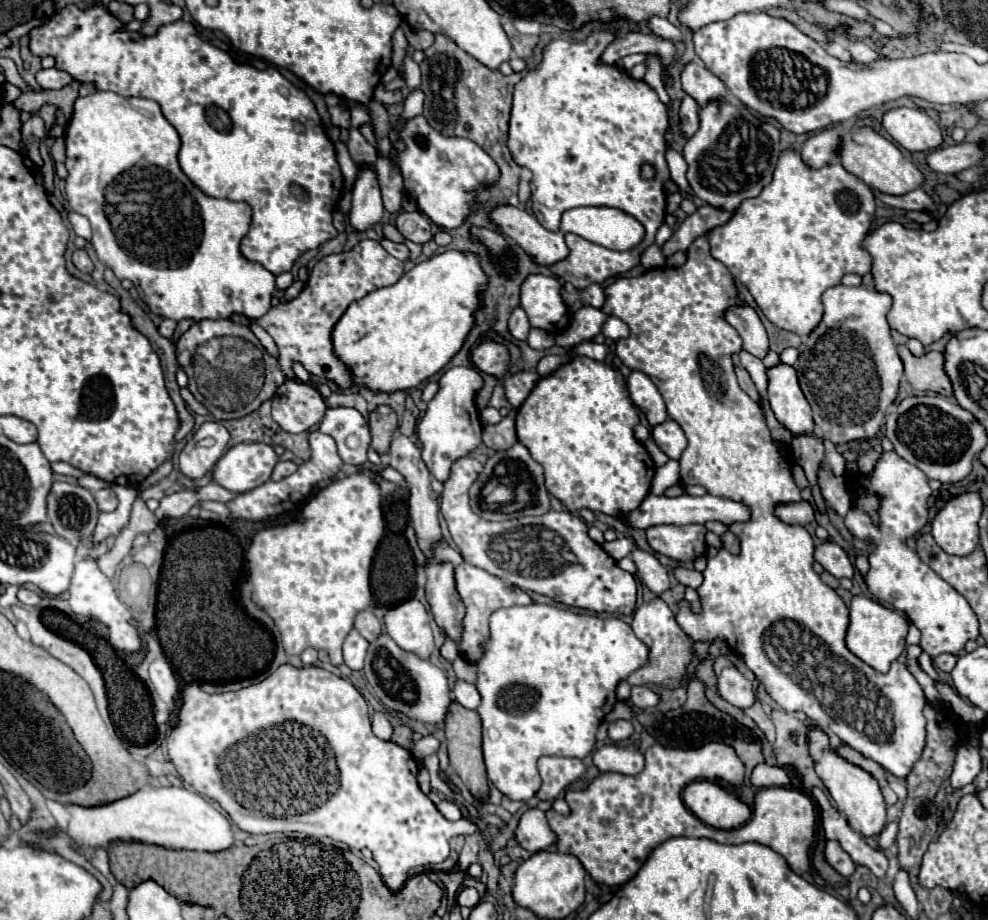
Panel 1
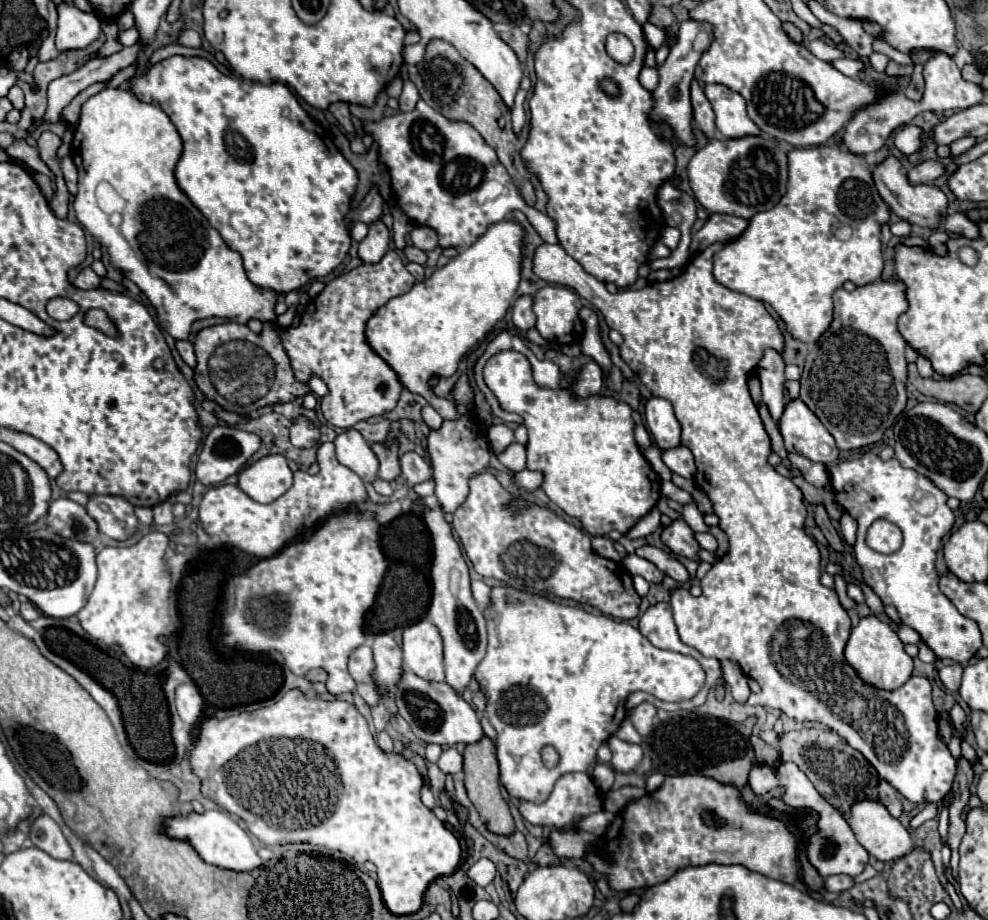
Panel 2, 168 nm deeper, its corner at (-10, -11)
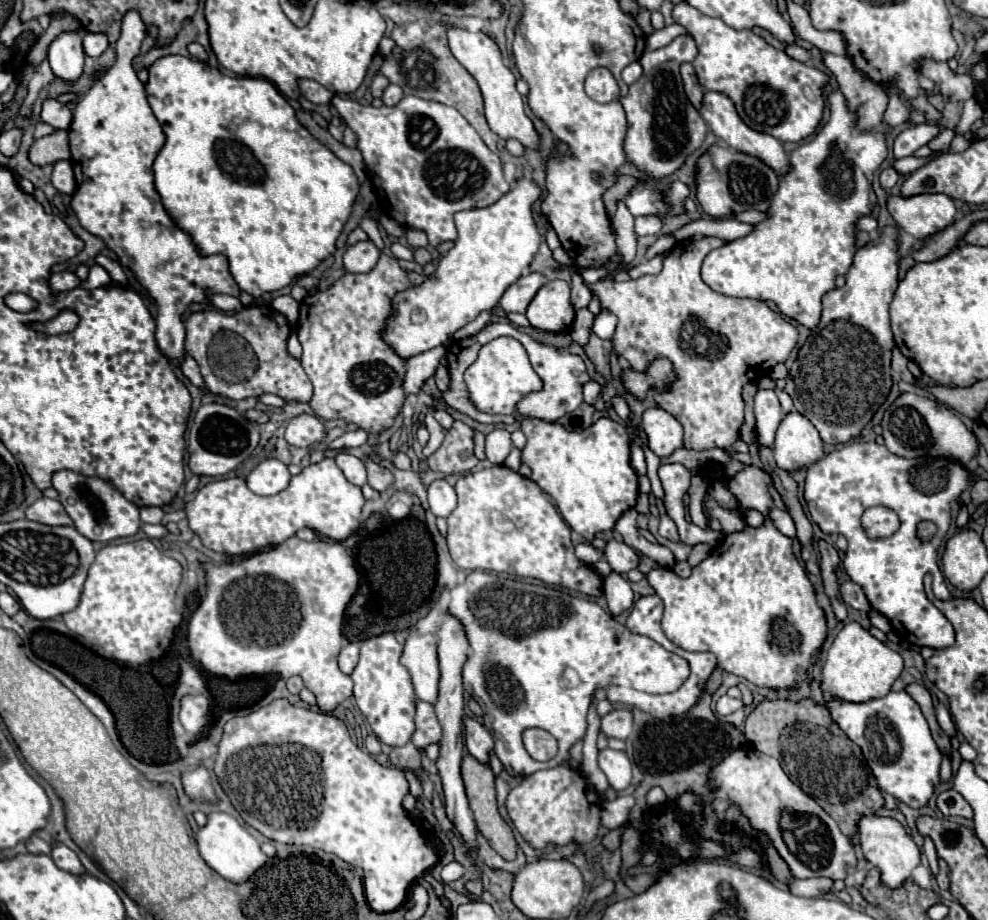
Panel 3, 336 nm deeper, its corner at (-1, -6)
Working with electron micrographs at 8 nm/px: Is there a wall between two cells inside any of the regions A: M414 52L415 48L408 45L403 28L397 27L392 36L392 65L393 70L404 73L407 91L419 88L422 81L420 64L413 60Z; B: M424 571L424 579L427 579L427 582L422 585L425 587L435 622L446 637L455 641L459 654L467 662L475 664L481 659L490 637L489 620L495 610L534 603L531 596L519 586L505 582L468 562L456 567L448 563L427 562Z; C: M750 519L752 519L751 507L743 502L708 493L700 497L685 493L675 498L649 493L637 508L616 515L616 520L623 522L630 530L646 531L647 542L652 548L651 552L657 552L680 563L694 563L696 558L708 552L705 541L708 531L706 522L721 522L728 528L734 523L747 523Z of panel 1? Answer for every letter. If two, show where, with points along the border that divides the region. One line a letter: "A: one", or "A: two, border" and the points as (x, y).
A: two, border (407, 44), (404, 47), (402, 59), (403, 71)
B: two, border (454, 567), (454, 585), (464, 608), (463, 618), (459, 624), (461, 631), (457, 643)
C: two, border (705, 525), (700, 523), (684, 525), (657, 524), (651, 525), (645, 530)

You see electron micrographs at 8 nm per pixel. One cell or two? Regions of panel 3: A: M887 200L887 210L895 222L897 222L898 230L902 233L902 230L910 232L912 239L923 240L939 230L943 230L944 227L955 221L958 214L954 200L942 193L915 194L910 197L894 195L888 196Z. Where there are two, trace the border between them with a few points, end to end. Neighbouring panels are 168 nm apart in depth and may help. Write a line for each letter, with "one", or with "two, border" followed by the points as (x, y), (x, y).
A: one

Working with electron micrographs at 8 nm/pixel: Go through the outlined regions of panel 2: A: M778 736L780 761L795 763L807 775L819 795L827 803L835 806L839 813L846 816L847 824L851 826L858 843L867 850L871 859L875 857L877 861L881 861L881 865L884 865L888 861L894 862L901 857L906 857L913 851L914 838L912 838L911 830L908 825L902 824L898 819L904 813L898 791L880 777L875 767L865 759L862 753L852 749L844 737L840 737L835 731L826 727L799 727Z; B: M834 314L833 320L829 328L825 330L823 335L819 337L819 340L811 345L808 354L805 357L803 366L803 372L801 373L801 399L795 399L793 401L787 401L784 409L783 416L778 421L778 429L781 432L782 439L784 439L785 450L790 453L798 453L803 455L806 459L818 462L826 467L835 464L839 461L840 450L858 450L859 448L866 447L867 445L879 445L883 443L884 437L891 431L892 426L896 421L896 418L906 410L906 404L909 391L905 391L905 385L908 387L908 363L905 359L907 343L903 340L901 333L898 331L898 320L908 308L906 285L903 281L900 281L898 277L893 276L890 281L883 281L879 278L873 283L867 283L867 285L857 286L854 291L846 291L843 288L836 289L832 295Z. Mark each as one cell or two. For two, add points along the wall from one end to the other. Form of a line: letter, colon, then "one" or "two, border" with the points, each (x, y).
A: two, border (846, 815), (856, 801), (868, 799), (877, 800), (897, 818)
B: two, border (801, 399), (834, 439), (839, 450)

